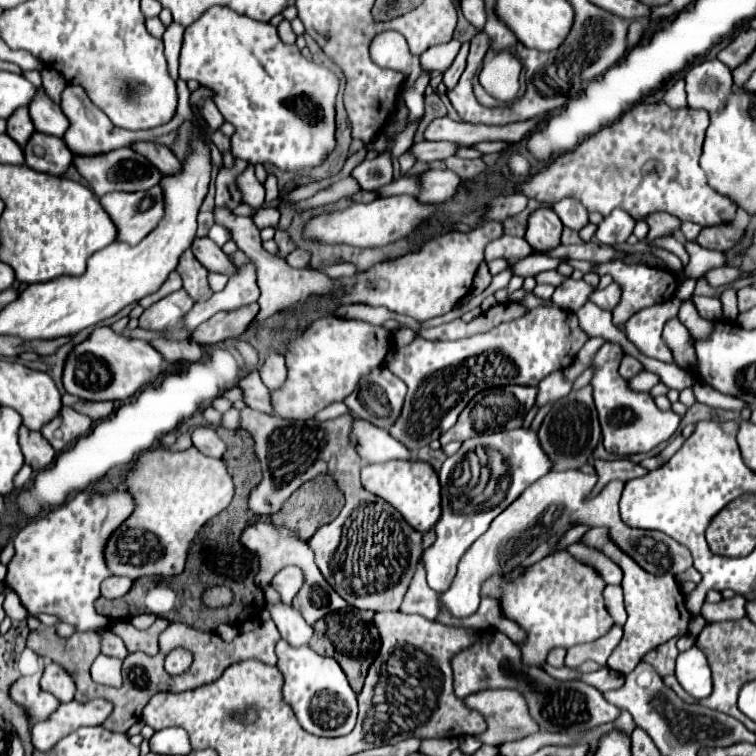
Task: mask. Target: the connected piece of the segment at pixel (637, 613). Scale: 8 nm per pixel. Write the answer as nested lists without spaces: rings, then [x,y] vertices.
[[[589,529],[579,543],[597,549],[601,553],[605,553],[613,563],[617,563],[623,571],[623,587],[625,611],[627,611],[627,623],[623,627],[623,636],[621,643],[617,645],[617,649],[611,653],[607,665],[609,669],[627,675],[631,673],[637,663],[653,649],[661,647],[663,643],[667,643],[671,637],[679,637],[679,635],[687,635],[687,625],[691,621],[691,613],[687,613],[685,607],[685,595],[681,593],[679,583],[675,581],[673,575],[651,575],[647,571],[643,571],[631,557],[625,557],[623,551],[619,551],[619,547],[615,547],[609,541],[609,533],[605,529]]]

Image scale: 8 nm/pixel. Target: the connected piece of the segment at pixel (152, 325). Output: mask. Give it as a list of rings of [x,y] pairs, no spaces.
[[[179,289],[165,299],[153,303],[139,317],[139,327],[151,331],[167,331],[167,339],[187,339],[187,331],[181,329],[181,317],[193,307],[193,299],[185,289]]]

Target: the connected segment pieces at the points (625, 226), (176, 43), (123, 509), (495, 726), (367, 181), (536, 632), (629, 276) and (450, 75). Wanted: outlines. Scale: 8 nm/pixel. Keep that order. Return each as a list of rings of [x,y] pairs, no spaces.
[[[613,209],[613,213],[597,225],[595,239],[603,245],[621,245],[627,241],[633,227],[635,221],[631,221],[631,217],[627,217],[623,209]]]
[[[171,23],[171,27],[165,29],[163,43],[165,43],[165,57],[169,63],[169,75],[173,81],[179,79],[177,75],[177,59],[179,59],[179,49],[183,41],[183,27],[179,23]]]
[[[117,487],[109,493],[95,493],[91,489],[75,493],[75,497],[63,505],[57,505],[23,527],[15,537],[15,557],[9,563],[7,571],[7,585],[19,595],[21,603],[29,613],[47,613],[55,615],[59,623],[69,623],[75,627],[77,633],[95,631],[107,625],[107,619],[97,615],[95,601],[101,597],[101,583],[105,577],[111,577],[107,569],[107,561],[103,557],[103,549],[111,537],[111,533],[127,521],[127,517],[135,509],[135,499],[131,497],[129,489]]]
[[[491,689],[491,691],[481,691],[481,693],[475,693],[475,695],[469,695],[465,697],[465,705],[471,707],[471,709],[477,709],[485,715],[487,719],[487,731],[479,735],[479,739],[487,745],[503,745],[503,743],[509,743],[509,741],[519,741],[527,735],[533,735],[537,733],[539,729],[535,727],[533,719],[529,717],[527,713],[527,705],[525,705],[525,699],[521,697],[521,693],[513,691],[513,689]]]
[[[382,153],[372,160],[364,160],[351,171],[351,175],[367,191],[387,185],[393,179],[393,166],[389,153]]]
[[[561,551],[527,567],[511,585],[503,581],[503,575],[493,575],[483,585],[483,595],[497,597],[503,613],[527,631],[527,643],[521,647],[523,661],[527,665],[541,667],[549,649],[597,641],[613,627],[603,605],[603,587],[603,579],[591,567],[577,563],[567,551]]]
[[[607,261],[607,263],[597,263],[595,271],[599,275],[611,275],[615,283],[619,283],[623,295],[619,305],[613,309],[613,323],[625,323],[631,315],[635,315],[637,311],[669,301],[671,297],[675,297],[677,291],[677,275],[669,269],[661,269],[661,267],[649,267],[649,265],[627,265],[623,261]]]
[[[463,43],[459,55],[457,55],[455,61],[453,61],[453,65],[445,71],[445,75],[443,75],[443,83],[445,83],[445,87],[447,87],[447,93],[449,93],[449,91],[459,83],[459,77],[461,77],[463,69],[465,69],[467,53],[469,53],[469,43]]]

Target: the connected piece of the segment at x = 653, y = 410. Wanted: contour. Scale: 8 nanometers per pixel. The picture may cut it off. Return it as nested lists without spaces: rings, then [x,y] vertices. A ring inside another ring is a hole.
[[[605,341],[597,353],[591,357],[593,369],[593,399],[599,411],[601,431],[603,431],[603,445],[609,453],[615,455],[633,455],[633,453],[647,453],[655,449],[659,443],[667,441],[679,427],[681,417],[677,413],[661,411],[649,393],[635,393],[627,387],[627,381],[618,373],[618,367],[624,355],[623,350],[613,341]]]

